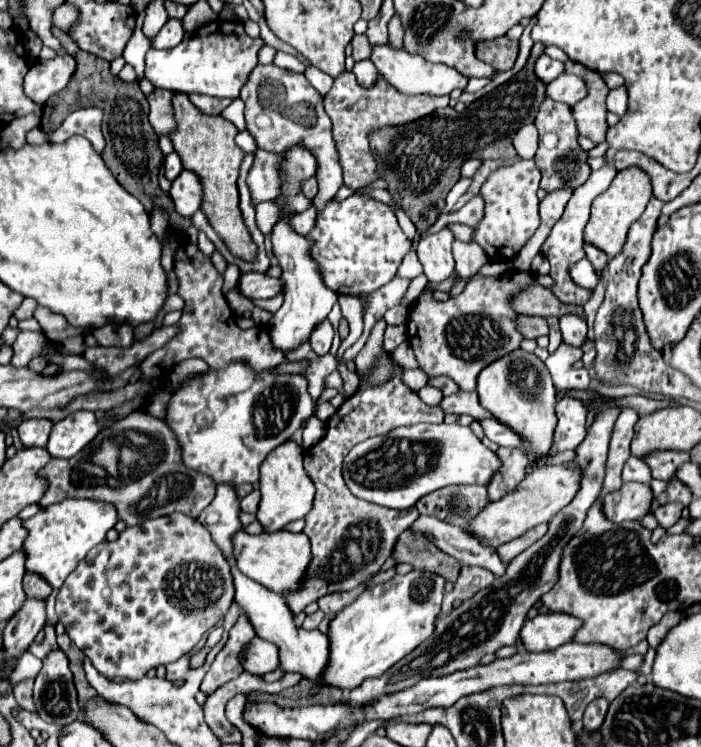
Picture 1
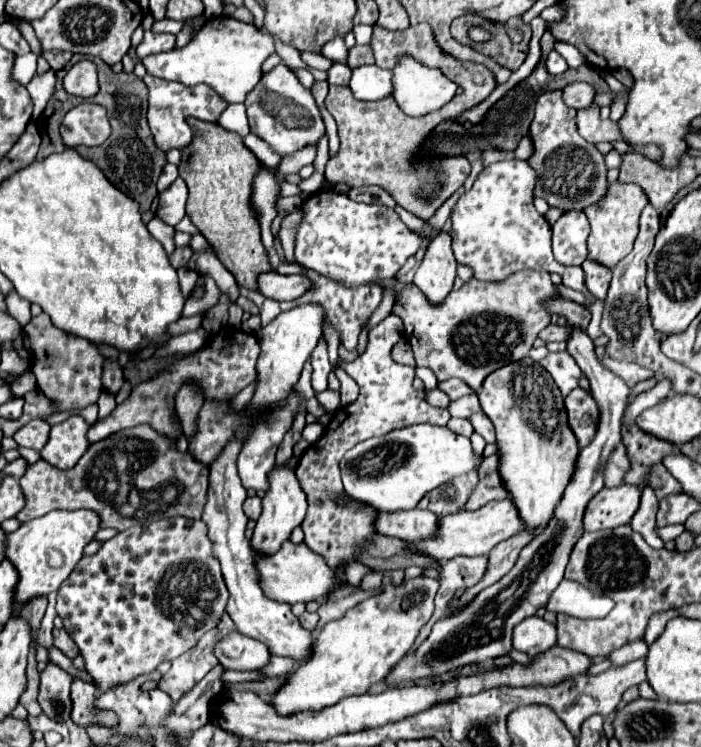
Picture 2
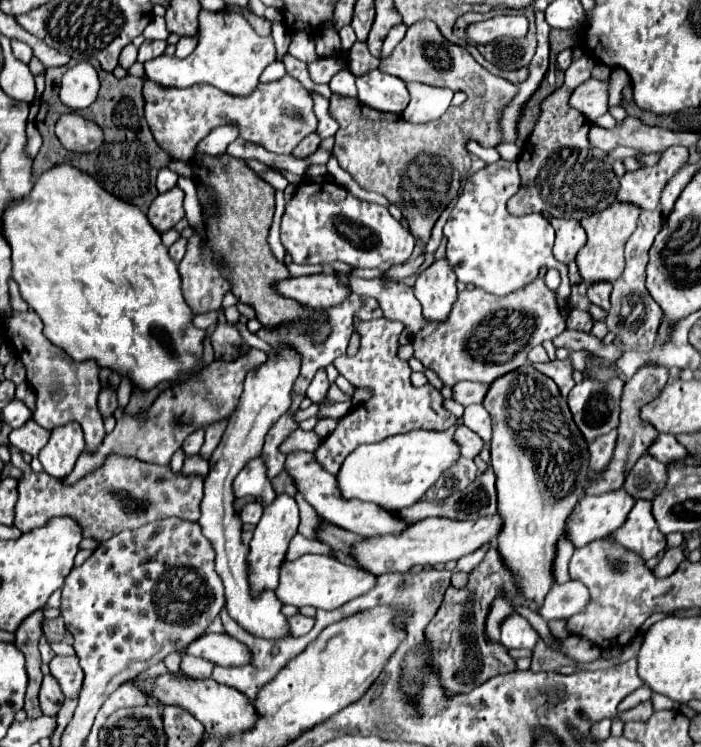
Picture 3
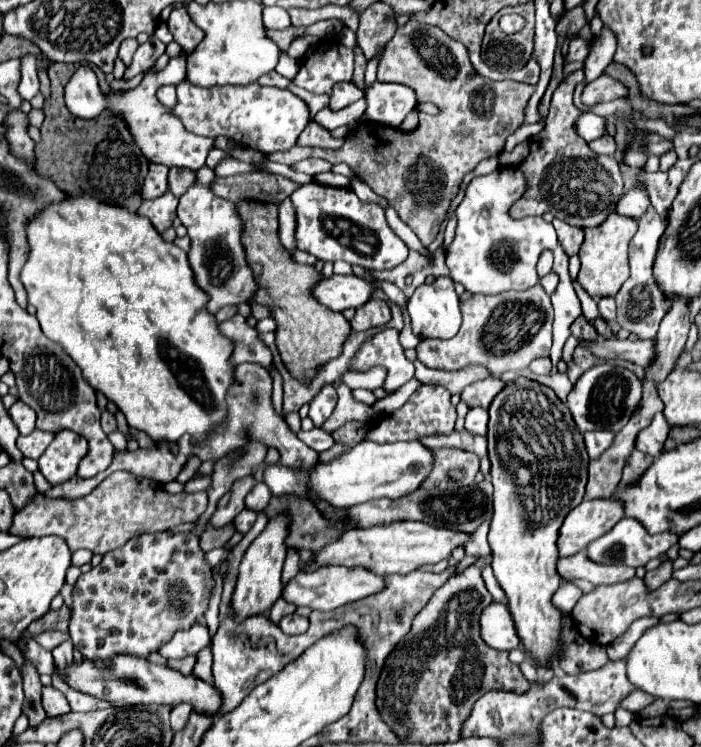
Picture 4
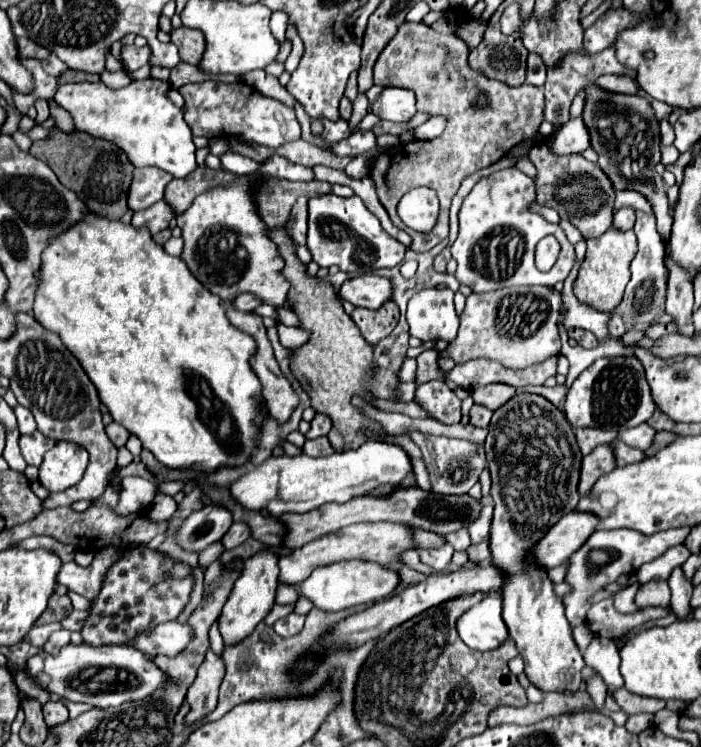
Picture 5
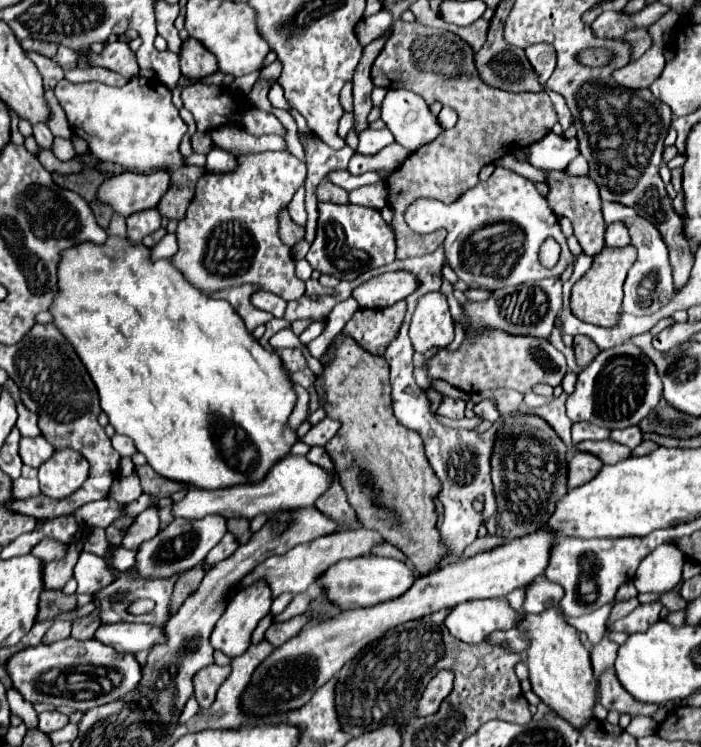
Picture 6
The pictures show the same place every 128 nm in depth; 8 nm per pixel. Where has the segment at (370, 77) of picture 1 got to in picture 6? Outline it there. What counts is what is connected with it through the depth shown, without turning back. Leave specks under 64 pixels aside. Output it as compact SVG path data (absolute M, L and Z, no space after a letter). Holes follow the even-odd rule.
M388 90L382 102L382 120L396 142L412 152L442 134L438 116L430 112L424 98L410 90Z

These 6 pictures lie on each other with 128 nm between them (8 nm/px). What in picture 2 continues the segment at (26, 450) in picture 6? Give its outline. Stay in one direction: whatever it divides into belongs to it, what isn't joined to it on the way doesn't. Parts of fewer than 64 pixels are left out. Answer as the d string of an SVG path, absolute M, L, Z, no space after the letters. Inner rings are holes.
M30 420L12 438L16 440L18 446L34 448L34 450L40 452L46 446L48 434L50 434L50 426L44 420Z

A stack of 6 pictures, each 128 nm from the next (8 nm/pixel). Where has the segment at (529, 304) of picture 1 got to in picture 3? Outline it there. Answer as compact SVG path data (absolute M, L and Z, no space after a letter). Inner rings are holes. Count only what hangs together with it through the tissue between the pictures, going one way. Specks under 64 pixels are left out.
M574 308L570 314L568 314L568 320L566 320L566 326L570 330L582 330L582 332L590 332L592 326L594 326L594 320L588 312L582 312L578 308Z

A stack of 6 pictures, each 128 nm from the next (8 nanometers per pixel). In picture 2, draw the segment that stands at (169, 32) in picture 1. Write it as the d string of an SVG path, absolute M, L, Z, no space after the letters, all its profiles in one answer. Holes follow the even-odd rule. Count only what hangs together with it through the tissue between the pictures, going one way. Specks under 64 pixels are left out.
M146 28L144 40L136 46L136 56L142 60L148 54L158 54L158 52L172 50L174 44L176 44L176 38L172 34L156 34L150 28Z

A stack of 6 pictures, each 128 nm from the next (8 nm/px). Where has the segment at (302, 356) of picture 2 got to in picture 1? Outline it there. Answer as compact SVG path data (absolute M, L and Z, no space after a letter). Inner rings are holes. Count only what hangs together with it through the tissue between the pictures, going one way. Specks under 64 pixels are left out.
M288 216L282 218L274 230L272 230L272 244L274 244L274 256L278 258L280 266L282 266L282 280L284 280L284 304L278 312L272 314L268 326L268 334L272 336L272 344L276 344L276 350L292 352L298 346L302 346L304 342L310 340L310 334L314 332L314 328L328 316L328 312L332 310L332 306L336 304L338 296L336 292L332 292L326 284L324 278L318 270L318 266L314 264L314 260L310 258L310 244L304 236L296 234L290 230L288 226Z

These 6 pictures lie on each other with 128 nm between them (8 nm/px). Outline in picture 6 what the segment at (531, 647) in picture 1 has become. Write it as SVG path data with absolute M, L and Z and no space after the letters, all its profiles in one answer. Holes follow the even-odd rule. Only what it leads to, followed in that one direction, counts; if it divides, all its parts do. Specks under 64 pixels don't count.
M470 600L450 608L444 624L452 636L474 644L494 630L508 630L516 626L522 615L508 606L506 600Z

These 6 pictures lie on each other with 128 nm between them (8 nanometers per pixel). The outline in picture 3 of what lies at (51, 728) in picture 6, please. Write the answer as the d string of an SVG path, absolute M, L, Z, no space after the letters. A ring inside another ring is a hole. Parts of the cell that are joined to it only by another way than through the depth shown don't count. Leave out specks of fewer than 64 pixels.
M48 674L44 676L44 682L42 682L42 688L40 688L40 706L42 706L42 712L48 714L48 716L56 716L60 706L64 702L64 694L58 686L58 682Z

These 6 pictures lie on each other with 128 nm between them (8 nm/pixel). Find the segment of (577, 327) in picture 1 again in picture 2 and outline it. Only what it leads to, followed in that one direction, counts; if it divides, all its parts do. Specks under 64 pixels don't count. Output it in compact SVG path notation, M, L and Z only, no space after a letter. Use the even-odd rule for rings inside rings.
M572 328L572 336L568 340L568 352L574 356L578 362L582 374L590 380L590 390L592 396L598 402L600 408L600 424L598 424L598 434L588 444L586 448L580 450L576 472L572 482L568 484L562 502L558 504L554 518L546 526L536 540L532 540L522 552L514 568L504 576L504 580L498 580L496 584L488 586L484 592L476 596L472 604L468 604L464 610L458 614L446 616L438 620L432 628L432 634L428 640L412 654L406 656L394 672L386 678L386 684L414 684L418 680L430 678L430 676L440 676L450 670L468 666L468 664L478 664L484 660L494 660L498 656L506 656L512 650L512 628L522 622L528 616L534 616L538 608L546 606L546 600L550 594L556 590L556 586L564 578L564 568L568 564L568 556L574 548L574 544L582 536L582 516L584 508L590 502L592 496L596 496L604 488L602 480L602 470L604 464L610 456L610 452L620 444L620 418L624 414L624 406L628 402L630 388L622 378L618 378L612 370L608 370L600 358L594 354L594 344L588 338L586 332L580 328ZM548 548L548 550L546 550Z

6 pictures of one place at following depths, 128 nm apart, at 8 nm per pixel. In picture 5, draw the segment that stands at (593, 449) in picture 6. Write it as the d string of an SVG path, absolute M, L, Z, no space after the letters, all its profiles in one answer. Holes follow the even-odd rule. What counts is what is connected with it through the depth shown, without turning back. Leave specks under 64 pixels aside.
M614 440L612 450L614 450L614 456L616 456L616 466L626 466L626 464L640 462L640 460L646 458L642 450L638 450L638 448L630 448L630 446L626 446L626 444L620 442L620 440Z

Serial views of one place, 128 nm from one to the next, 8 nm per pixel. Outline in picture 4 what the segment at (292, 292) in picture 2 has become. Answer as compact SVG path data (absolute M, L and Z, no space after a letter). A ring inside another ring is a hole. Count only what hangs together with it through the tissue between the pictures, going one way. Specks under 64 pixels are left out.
M330 276L314 286L314 296L326 308L342 312L346 308L364 306L374 292L374 284L360 276Z

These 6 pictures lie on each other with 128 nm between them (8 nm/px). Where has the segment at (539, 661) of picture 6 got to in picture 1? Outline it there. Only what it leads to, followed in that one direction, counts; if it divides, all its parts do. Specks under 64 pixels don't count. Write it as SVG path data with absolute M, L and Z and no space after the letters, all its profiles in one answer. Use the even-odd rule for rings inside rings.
M516 350L504 358L492 362L478 376L480 404L502 424L522 436L522 450L532 458L544 458L552 454L552 436L556 428L556 388L544 362L532 352Z

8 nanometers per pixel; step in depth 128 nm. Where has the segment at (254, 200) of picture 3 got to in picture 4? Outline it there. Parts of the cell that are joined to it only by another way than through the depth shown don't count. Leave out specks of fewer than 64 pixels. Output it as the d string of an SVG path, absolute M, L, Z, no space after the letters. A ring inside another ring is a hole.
M240 202L236 206L246 224L242 244L246 248L248 264L260 284L260 292L256 292L254 302L266 304L274 312L274 320L278 322L276 346L288 372L300 382L310 382L320 366L342 354L344 340L350 336L352 326L340 312L332 312L312 296L314 284L324 276L316 272L314 266L296 264L292 254L282 246L278 236L278 208L274 204L252 202Z

